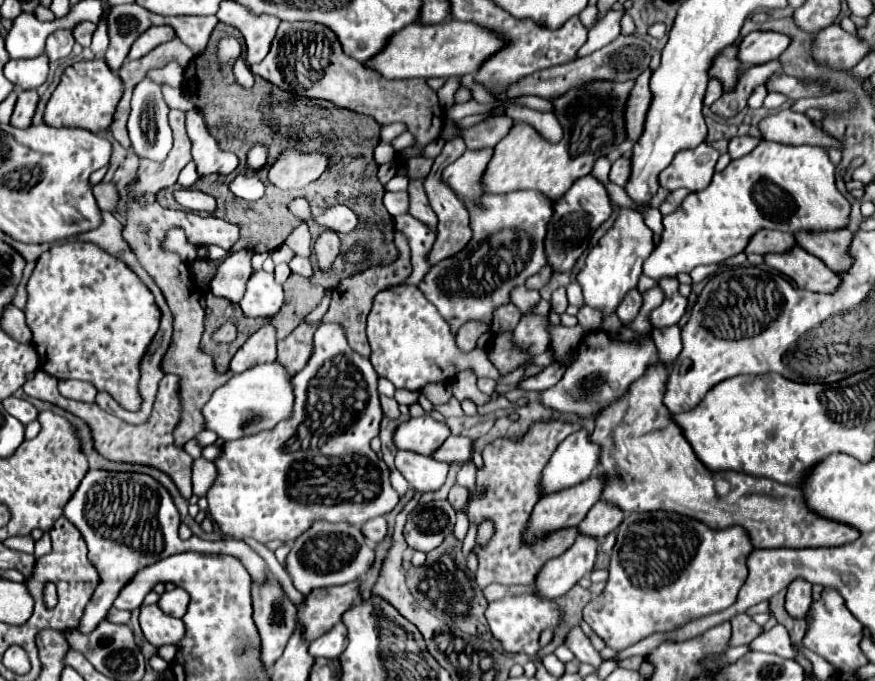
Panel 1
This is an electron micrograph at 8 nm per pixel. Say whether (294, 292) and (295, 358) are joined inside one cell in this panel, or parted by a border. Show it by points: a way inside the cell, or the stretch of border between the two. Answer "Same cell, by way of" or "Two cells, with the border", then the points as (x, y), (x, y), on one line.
Two cells, with the border (278, 341), (287, 338), (299, 324), (304, 323)

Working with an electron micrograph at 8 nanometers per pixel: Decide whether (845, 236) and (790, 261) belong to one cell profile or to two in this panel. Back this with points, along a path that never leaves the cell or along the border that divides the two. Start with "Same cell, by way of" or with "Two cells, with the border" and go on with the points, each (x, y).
Two cells, with the border (798, 245), (809, 252), (809, 254), (822, 260), (835, 274), (840, 275)

